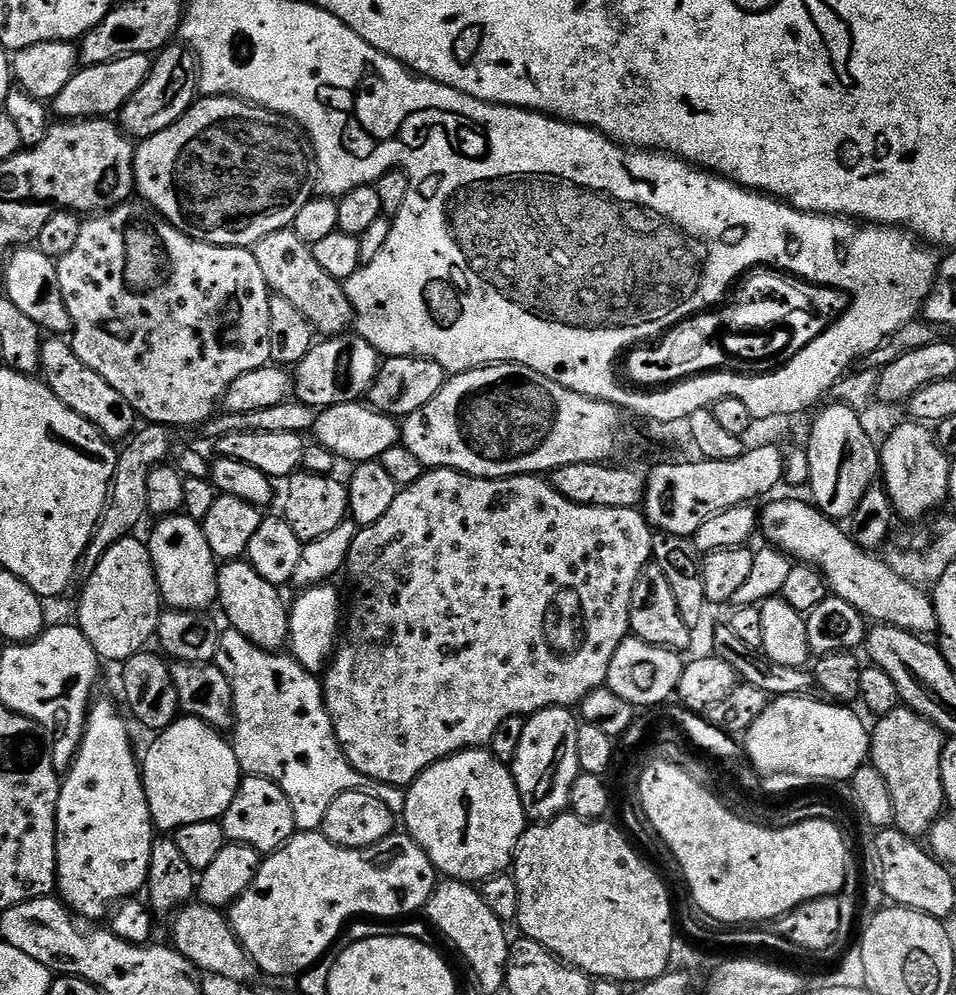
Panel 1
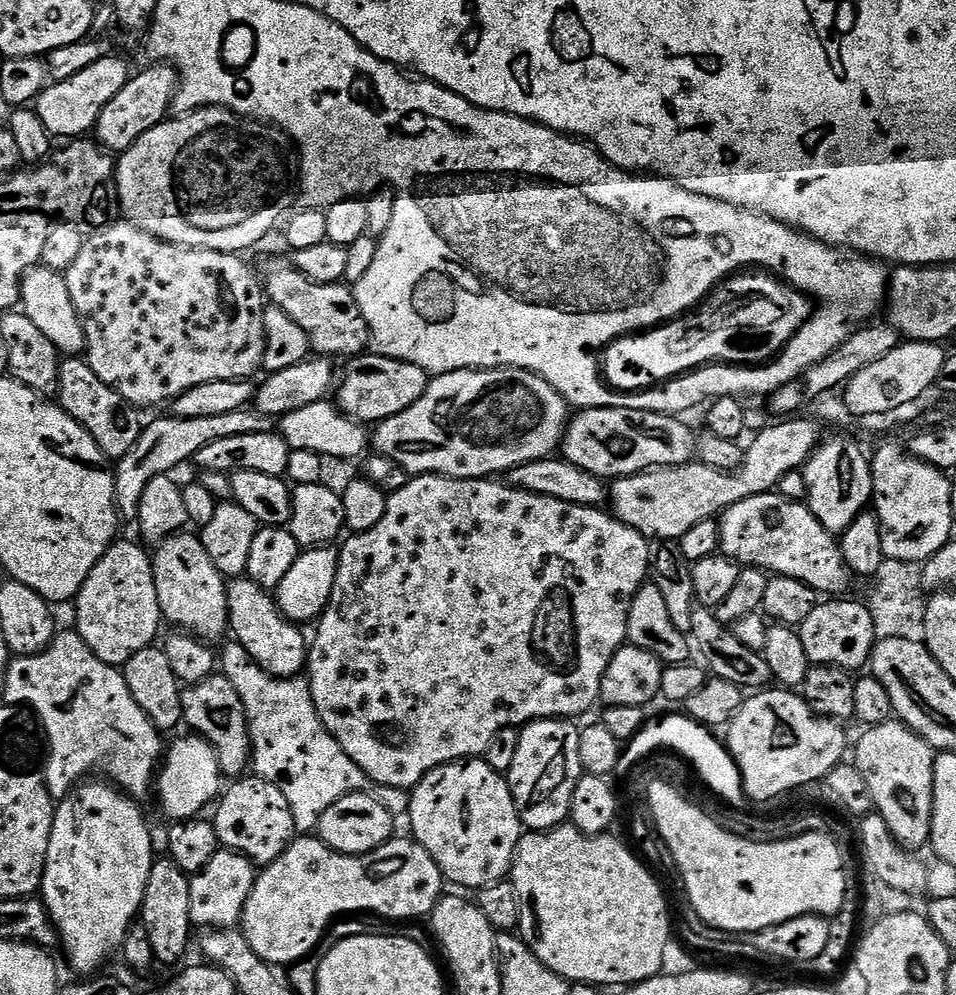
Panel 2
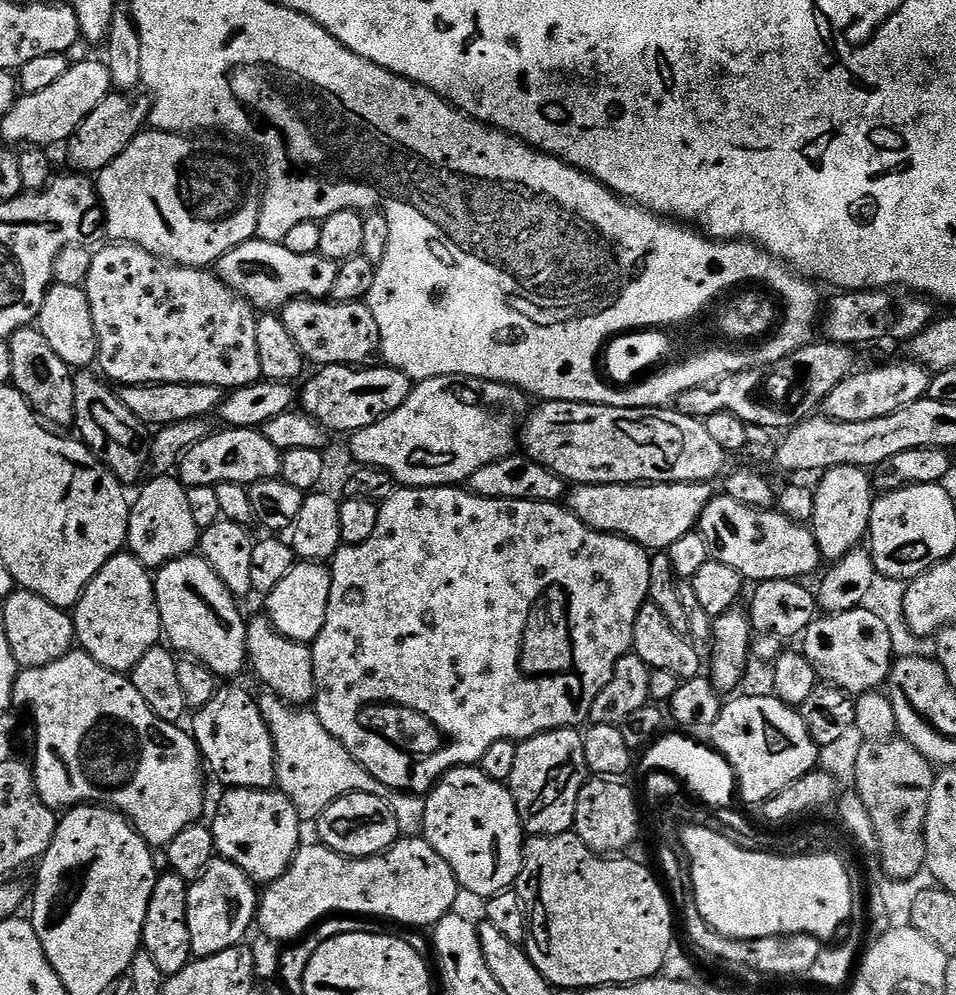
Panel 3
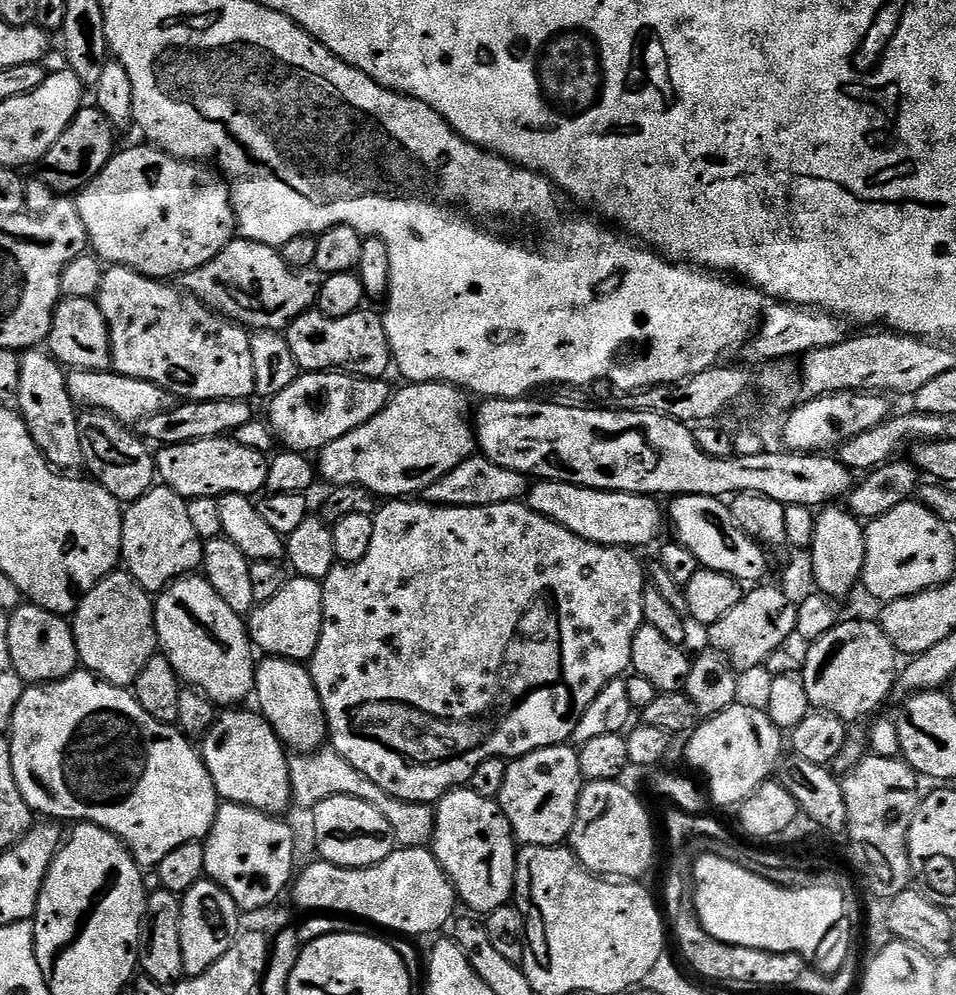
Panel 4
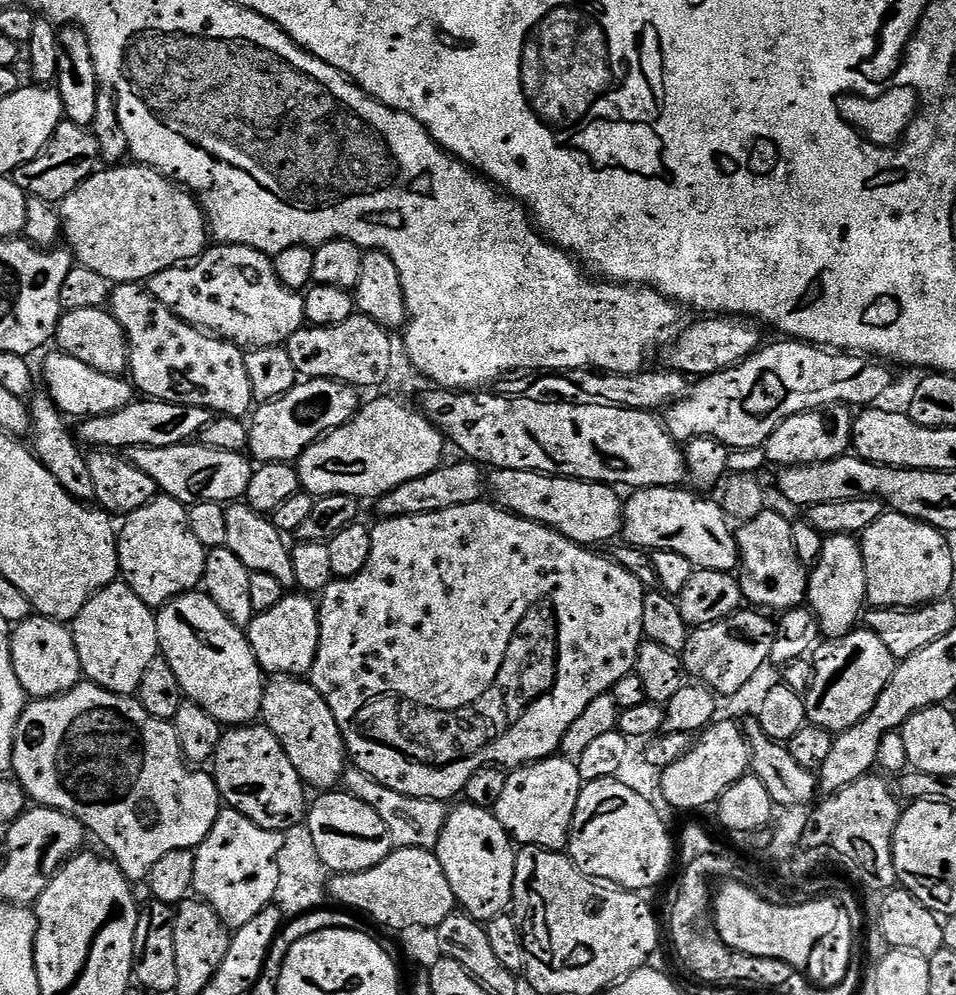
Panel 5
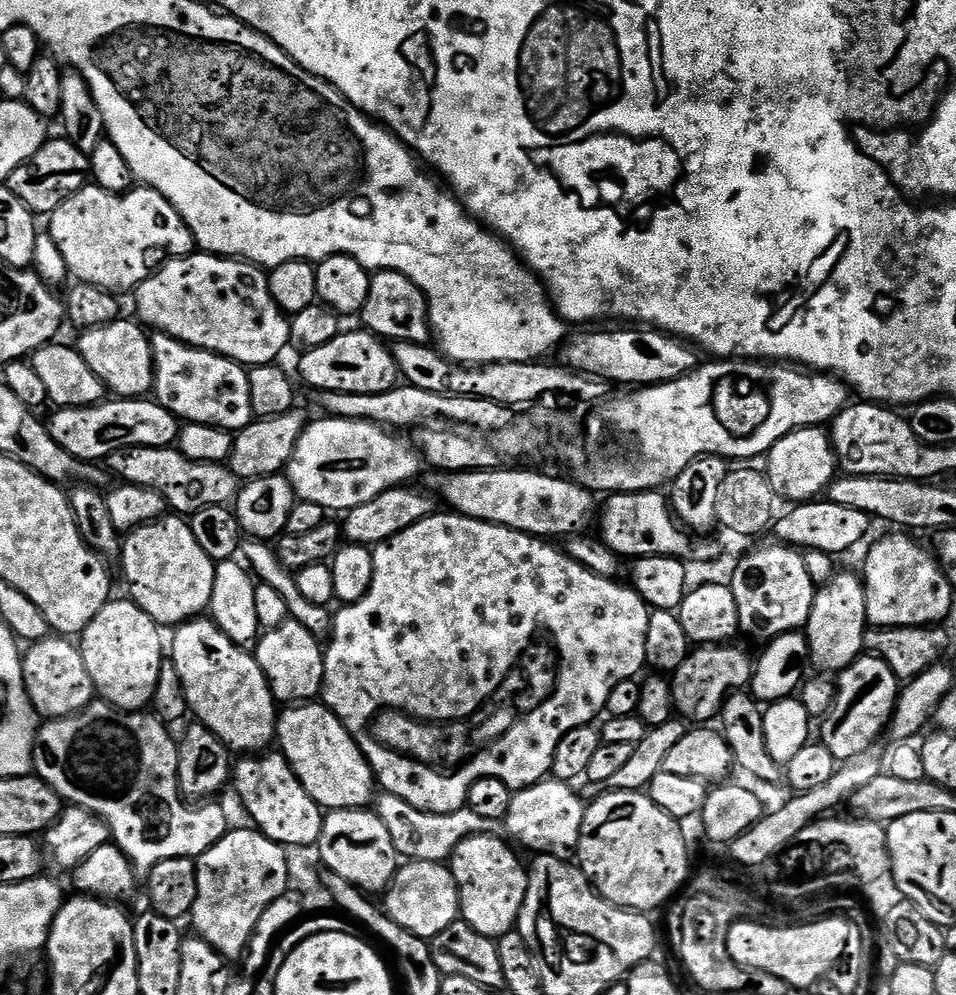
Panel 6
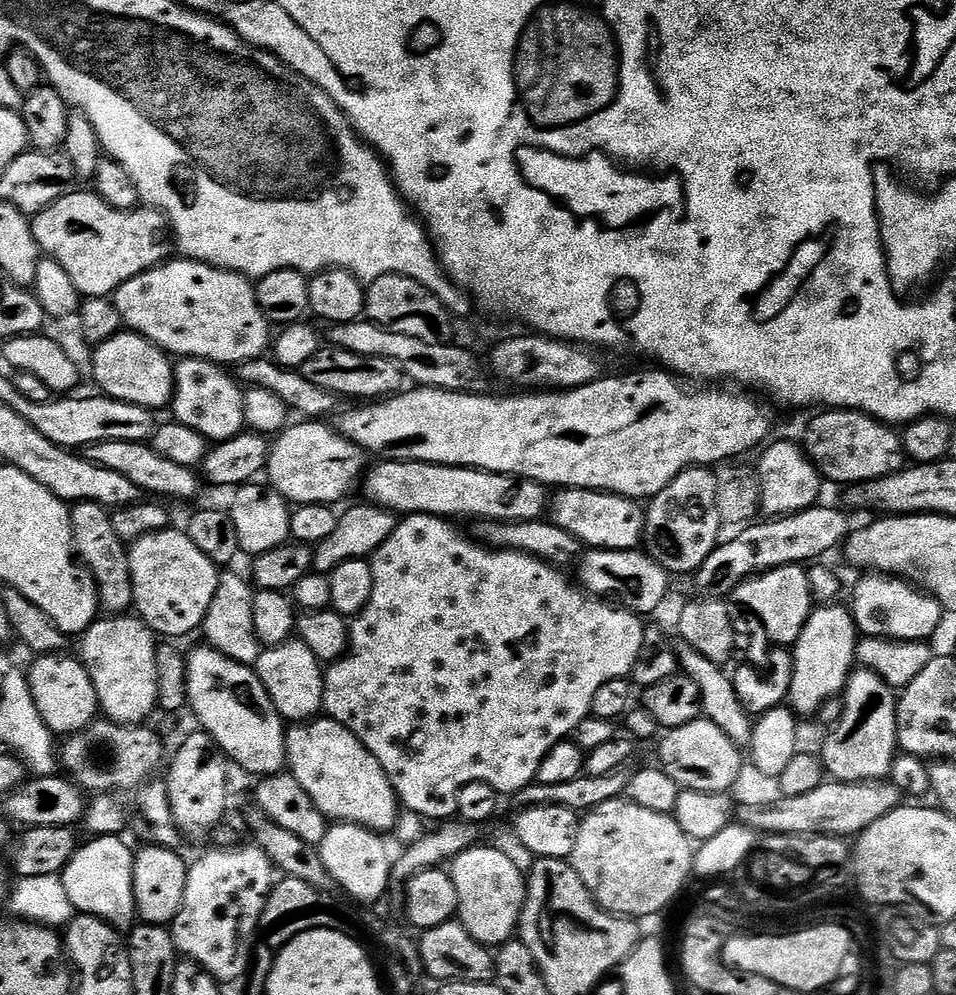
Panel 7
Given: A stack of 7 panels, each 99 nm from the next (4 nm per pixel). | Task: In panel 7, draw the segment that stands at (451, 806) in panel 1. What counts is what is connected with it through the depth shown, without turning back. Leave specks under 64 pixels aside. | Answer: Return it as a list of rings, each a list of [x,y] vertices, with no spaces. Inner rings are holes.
[[[493,846],[480,847],[466,849],[450,864],[450,875],[458,890],[458,919],[478,942],[499,946],[517,935],[524,909],[526,876]]]

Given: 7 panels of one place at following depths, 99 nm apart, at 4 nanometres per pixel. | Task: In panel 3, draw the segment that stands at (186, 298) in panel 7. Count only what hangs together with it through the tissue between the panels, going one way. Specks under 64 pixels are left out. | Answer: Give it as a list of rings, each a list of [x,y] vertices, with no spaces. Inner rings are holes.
[[[253,238],[230,250],[214,265],[215,275],[257,310],[280,310],[292,300],[323,300],[331,297],[334,278],[338,278],[337,261],[314,254],[294,254],[282,242]]]

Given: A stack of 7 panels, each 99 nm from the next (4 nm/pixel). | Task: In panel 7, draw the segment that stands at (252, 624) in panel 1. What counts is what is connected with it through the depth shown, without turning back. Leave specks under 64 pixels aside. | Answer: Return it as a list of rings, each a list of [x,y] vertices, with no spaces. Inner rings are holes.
[[[331,718],[296,722],[285,731],[287,771],[310,794],[314,806],[329,821],[357,824],[371,832],[388,834],[396,827],[402,805],[378,758],[346,726]]]

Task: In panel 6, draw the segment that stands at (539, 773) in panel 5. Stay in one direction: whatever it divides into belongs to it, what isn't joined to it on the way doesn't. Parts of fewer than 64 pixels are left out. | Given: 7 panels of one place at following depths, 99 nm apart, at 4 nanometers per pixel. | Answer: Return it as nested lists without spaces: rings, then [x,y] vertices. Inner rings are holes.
[[[545,778],[532,784],[529,788],[521,788],[513,795],[510,802],[510,810],[506,817],[507,835],[513,836],[520,844],[525,844],[528,848],[533,848],[533,853],[547,854],[549,856],[559,856],[568,858],[575,853],[580,835],[582,834],[582,822],[584,821],[585,801],[580,801],[580,796],[575,792],[571,783],[557,780],[555,778]]]

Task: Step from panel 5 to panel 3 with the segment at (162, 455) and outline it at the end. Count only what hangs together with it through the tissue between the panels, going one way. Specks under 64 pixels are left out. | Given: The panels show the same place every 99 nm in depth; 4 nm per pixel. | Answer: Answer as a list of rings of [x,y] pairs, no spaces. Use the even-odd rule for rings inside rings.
[[[229,428],[213,431],[202,442],[190,446],[182,454],[178,465],[178,479],[185,488],[236,483],[251,486],[263,480],[274,480],[280,475],[282,453],[267,441],[260,428]]]

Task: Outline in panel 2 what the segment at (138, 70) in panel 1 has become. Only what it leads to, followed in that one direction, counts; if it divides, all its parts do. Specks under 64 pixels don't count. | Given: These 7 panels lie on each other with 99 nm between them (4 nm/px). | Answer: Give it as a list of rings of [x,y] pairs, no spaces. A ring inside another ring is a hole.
[[[105,54],[98,62],[94,62],[94,66],[86,66],[86,70],[74,74],[74,78],[49,83],[34,101],[35,112],[52,138],[58,138],[58,136],[68,136],[64,138],[83,137],[95,129],[102,110],[106,110],[106,102],[110,102],[110,98],[114,98],[114,94],[118,94],[118,90],[122,90],[122,86],[126,86],[129,78],[130,71],[128,72],[127,62],[119,60],[112,54]]]

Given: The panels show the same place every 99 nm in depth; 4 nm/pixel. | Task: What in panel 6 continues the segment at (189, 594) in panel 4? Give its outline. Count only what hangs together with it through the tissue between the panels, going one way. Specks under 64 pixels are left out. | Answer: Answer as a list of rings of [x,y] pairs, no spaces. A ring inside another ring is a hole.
[[[208,618],[185,620],[173,632],[176,633],[172,644],[170,640],[170,658],[178,670],[178,678],[182,678],[189,713],[233,753],[256,754],[267,749],[267,744],[271,745],[276,739],[278,702],[272,697],[266,674],[262,674],[262,666],[258,666],[255,655],[247,647],[234,643]]]

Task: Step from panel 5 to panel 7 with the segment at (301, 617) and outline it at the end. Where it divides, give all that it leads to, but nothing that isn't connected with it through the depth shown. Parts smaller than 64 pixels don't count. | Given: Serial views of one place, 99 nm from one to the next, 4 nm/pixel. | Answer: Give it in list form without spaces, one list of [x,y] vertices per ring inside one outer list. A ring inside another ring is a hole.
[[[301,639],[265,647],[254,667],[262,686],[266,686],[266,694],[270,694],[270,702],[274,702],[278,714],[286,722],[315,720],[324,712],[325,669]]]

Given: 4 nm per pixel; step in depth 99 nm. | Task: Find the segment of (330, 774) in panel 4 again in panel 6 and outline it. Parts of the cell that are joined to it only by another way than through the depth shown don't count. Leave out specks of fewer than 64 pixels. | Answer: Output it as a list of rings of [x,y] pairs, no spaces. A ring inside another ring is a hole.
[[[389,792],[375,797],[374,811],[382,818],[382,822],[386,822],[386,830],[390,830],[390,839],[396,847],[397,857],[405,861],[426,860],[443,863],[451,857],[453,849],[468,836],[503,837],[507,833],[507,823],[504,820],[479,817],[466,806],[450,814],[434,814],[418,810],[410,806],[410,802]]]

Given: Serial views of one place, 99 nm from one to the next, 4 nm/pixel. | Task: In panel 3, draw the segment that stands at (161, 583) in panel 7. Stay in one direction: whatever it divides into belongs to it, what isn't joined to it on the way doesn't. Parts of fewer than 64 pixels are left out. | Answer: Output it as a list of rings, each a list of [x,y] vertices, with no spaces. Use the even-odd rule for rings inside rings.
[[[156,474],[151,477],[153,480],[140,492],[140,497],[135,497],[131,505],[132,513],[128,523],[128,542],[127,551],[138,562],[142,562],[144,567],[149,570],[158,570],[163,564],[174,562],[183,556],[193,555],[197,551],[200,543],[202,529],[194,523],[192,511],[190,511],[190,498],[188,489],[180,483],[179,479],[172,474]]]

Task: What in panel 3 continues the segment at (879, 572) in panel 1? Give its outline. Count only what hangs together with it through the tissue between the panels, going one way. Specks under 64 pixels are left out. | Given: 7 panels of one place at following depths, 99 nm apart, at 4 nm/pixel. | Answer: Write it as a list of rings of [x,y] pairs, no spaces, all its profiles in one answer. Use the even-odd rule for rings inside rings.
[[[723,494],[713,495],[702,510],[698,523],[700,536],[706,542],[708,555],[726,566],[734,566],[745,581],[795,580],[821,571],[822,557],[811,527],[796,524],[772,508],[751,508]]]

